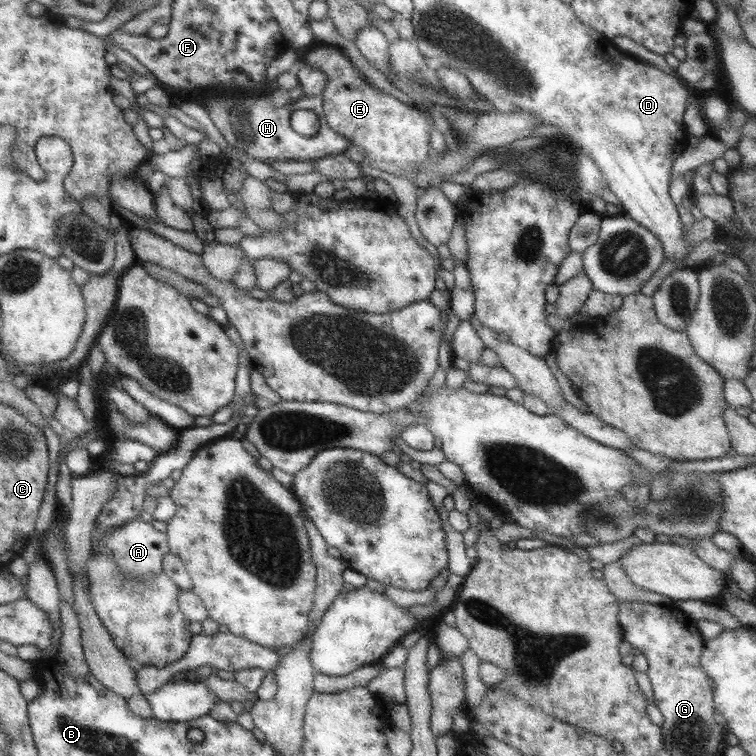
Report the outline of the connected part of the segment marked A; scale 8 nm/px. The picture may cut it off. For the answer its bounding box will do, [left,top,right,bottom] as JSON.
[92,518,169,579]

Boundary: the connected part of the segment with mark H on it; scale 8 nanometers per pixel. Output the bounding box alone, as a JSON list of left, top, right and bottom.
[206,92,350,164]

